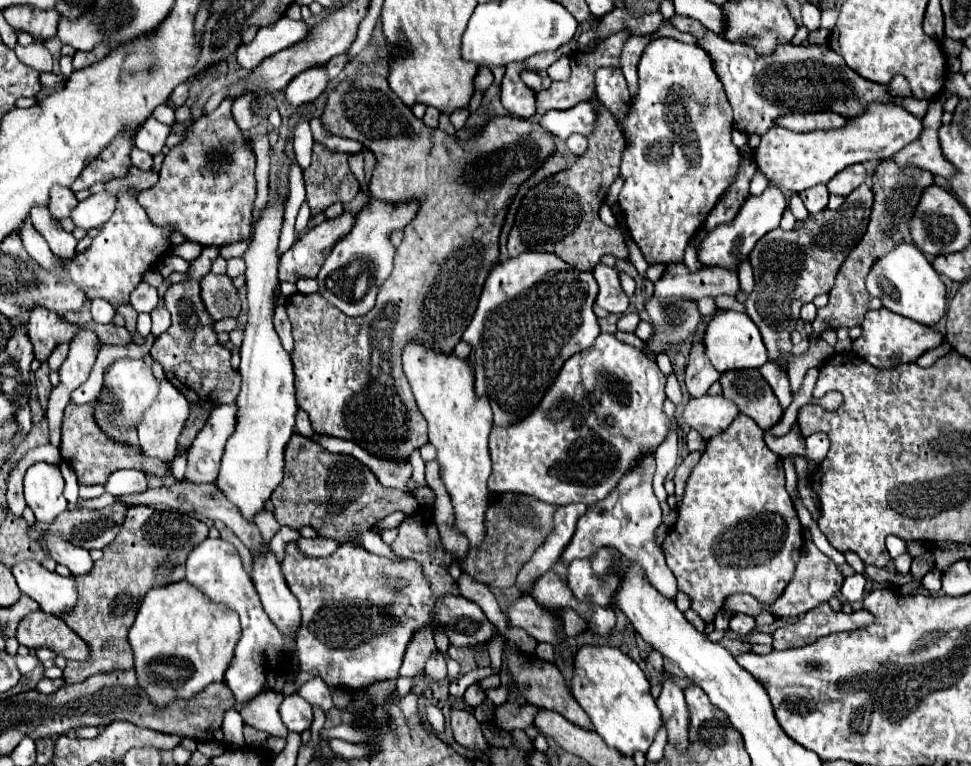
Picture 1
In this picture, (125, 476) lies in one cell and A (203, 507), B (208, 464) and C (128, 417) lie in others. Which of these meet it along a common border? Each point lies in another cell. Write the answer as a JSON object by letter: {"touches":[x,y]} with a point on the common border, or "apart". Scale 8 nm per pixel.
{"A":{"touches":[133,493]},"B":"apart","C":"apart"}

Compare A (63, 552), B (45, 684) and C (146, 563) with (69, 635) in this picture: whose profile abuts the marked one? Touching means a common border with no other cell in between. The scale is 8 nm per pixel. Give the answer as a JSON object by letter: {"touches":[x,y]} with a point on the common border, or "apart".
{"A":"apart","B":"apart","C":{"touches":[79,637]}}

